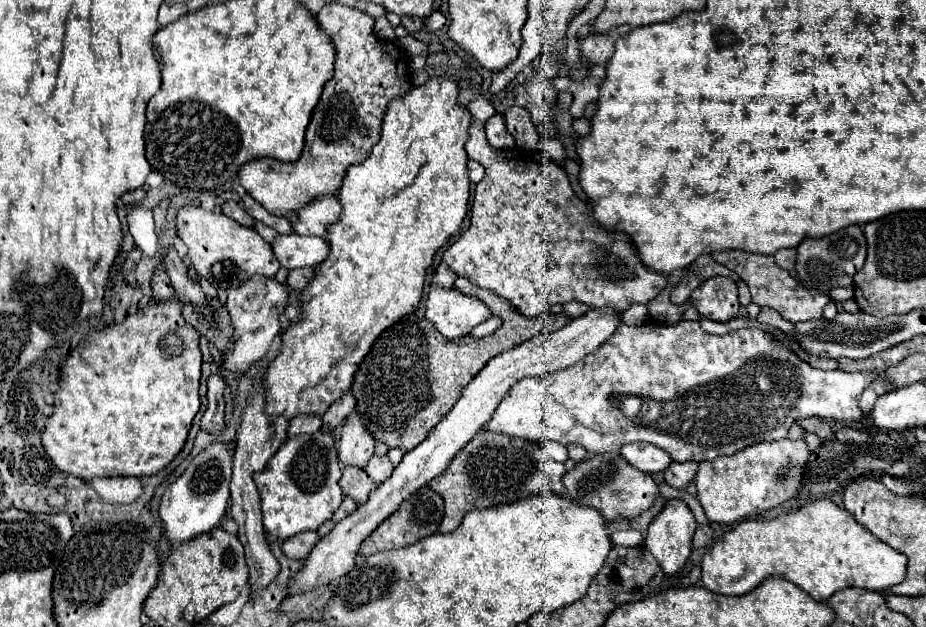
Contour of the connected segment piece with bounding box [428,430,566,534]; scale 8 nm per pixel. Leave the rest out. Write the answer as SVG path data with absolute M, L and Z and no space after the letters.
M480 430L452 458L448 468L428 484L444 498L444 518L438 532L452 532L456 526L460 526L464 514L474 508L512 504L540 492L566 496L566 488L562 484L564 472L564 464L552 460L540 442L528 442L520 438L508 438L500 432Z

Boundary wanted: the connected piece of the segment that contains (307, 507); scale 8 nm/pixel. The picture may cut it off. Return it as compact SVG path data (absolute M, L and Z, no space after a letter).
M318 432L314 436L300 434L286 440L270 458L266 468L254 474L254 482L262 498L266 532L280 534L280 540L286 540L296 532L318 530L326 520L332 518L342 502L342 490L338 486L340 476L342 466L330 432Z

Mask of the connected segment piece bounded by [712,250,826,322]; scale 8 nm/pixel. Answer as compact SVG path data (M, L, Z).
M724 250L724 252L714 252L712 258L720 262L722 266L734 270L748 286L752 294L752 302L758 306L768 306L774 308L782 314L782 318L790 322L802 322L802 320L816 320L822 318L822 310L826 306L826 294L808 290L796 280L796 276L788 274L780 266L776 266L774 256L762 256L762 254L748 254L742 250Z

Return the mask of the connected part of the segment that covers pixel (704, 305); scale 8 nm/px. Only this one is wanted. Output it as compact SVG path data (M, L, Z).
M714 276L692 292L692 306L710 320L730 322L740 310L738 286L726 276Z

